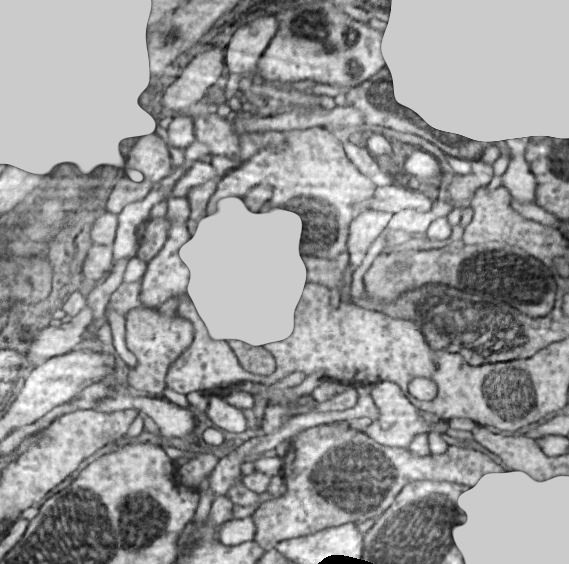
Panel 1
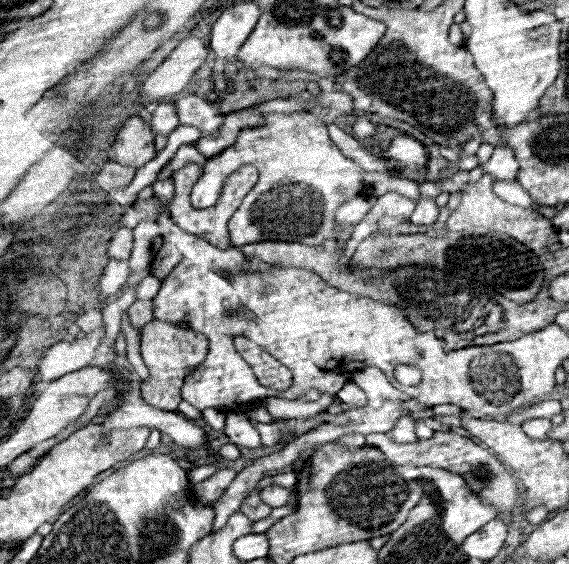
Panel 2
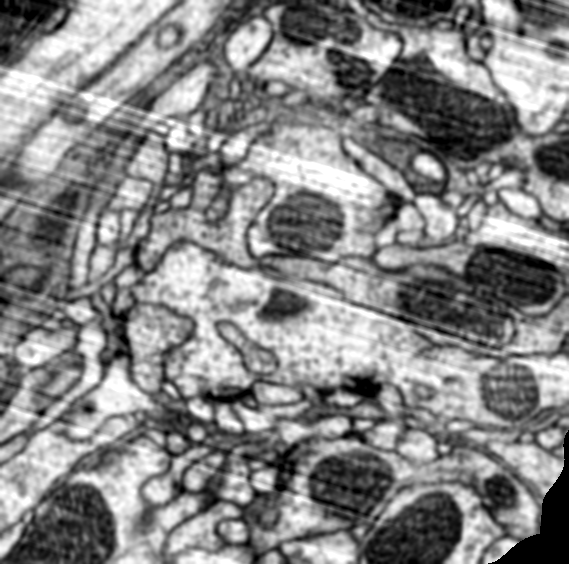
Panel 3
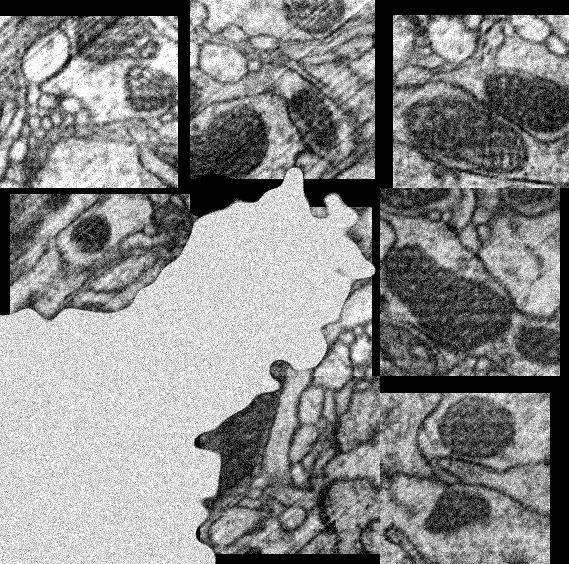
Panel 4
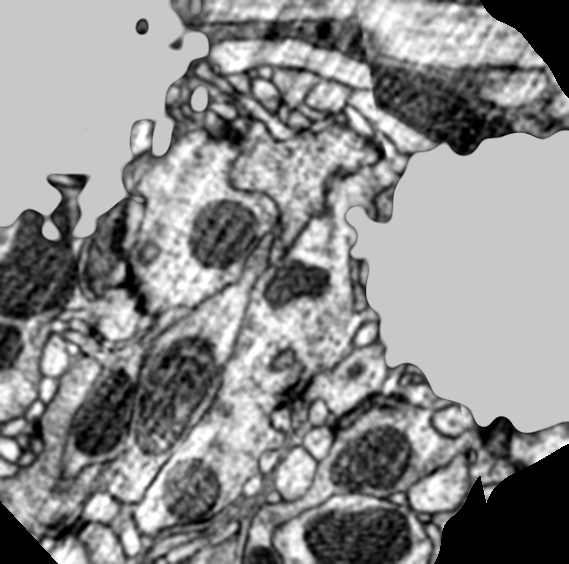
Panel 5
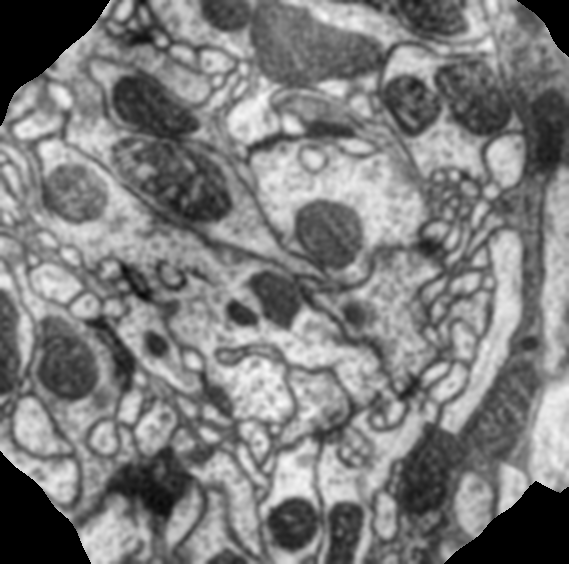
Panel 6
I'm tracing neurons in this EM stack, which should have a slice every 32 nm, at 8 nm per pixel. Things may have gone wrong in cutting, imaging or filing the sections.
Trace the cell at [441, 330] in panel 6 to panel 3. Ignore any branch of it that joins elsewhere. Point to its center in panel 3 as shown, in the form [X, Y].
[149, 162]

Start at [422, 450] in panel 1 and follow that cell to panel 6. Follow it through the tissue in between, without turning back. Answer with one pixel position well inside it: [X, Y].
[61, 286]

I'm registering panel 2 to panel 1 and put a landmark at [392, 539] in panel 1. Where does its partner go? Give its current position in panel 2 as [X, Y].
[407, 554]

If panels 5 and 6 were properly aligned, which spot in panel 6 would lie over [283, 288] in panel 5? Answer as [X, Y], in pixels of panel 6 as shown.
[272, 292]

